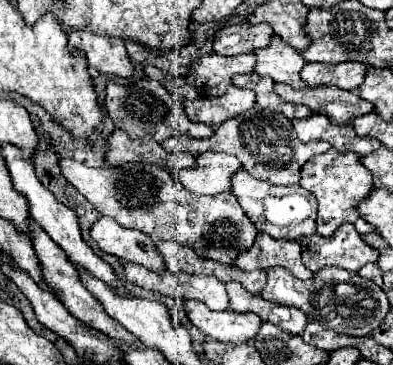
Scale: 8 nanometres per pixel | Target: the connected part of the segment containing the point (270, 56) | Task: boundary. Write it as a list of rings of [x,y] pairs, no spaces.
[[[274,36],[270,48],[260,48],[256,54],[256,68],[258,76],[270,76],[274,82],[290,84],[292,88],[304,88],[304,80],[300,78],[300,70],[306,60],[280,36]]]

